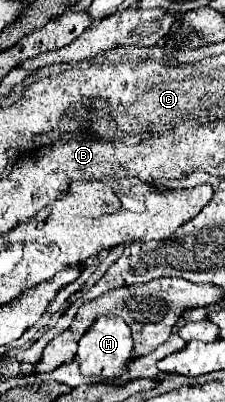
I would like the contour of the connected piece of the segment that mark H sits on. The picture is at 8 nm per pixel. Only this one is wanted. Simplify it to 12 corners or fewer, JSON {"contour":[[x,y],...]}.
{"contour":[[99,315],[78,342],[83,375],[117,379],[131,361],[131,329]]}

